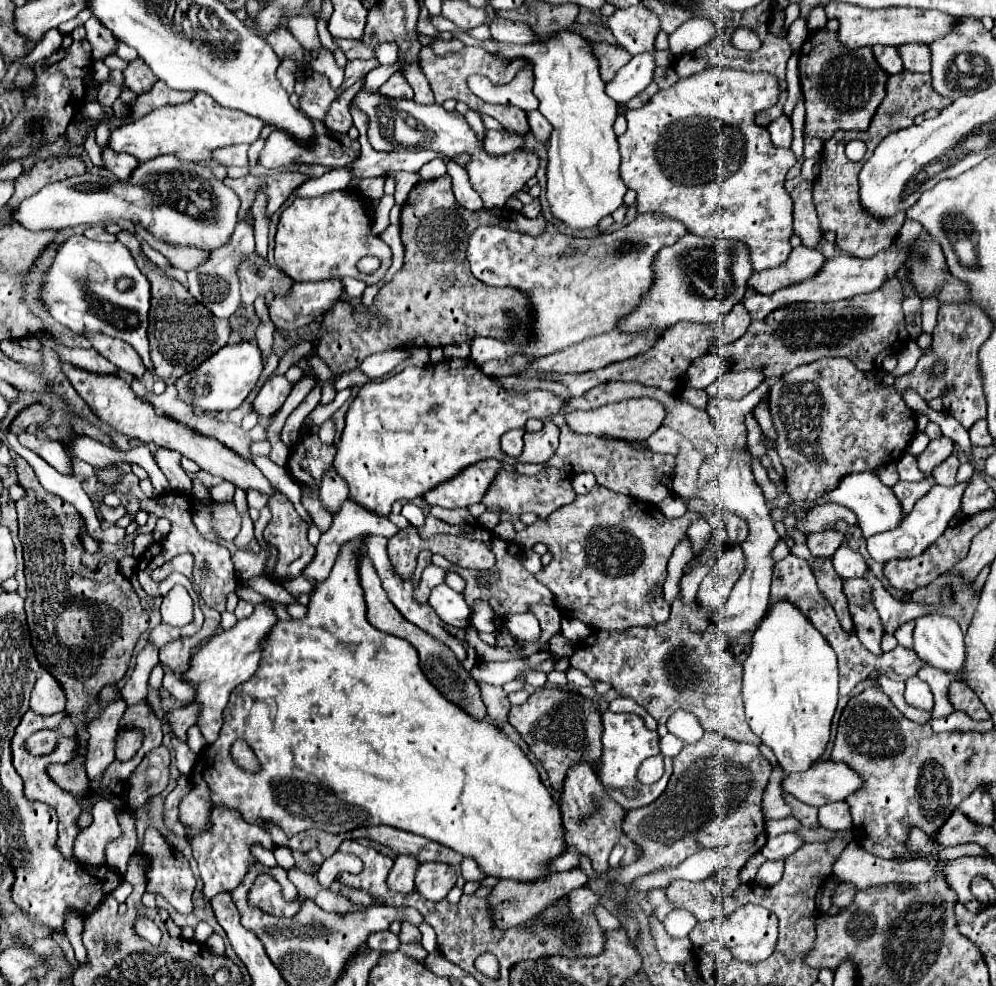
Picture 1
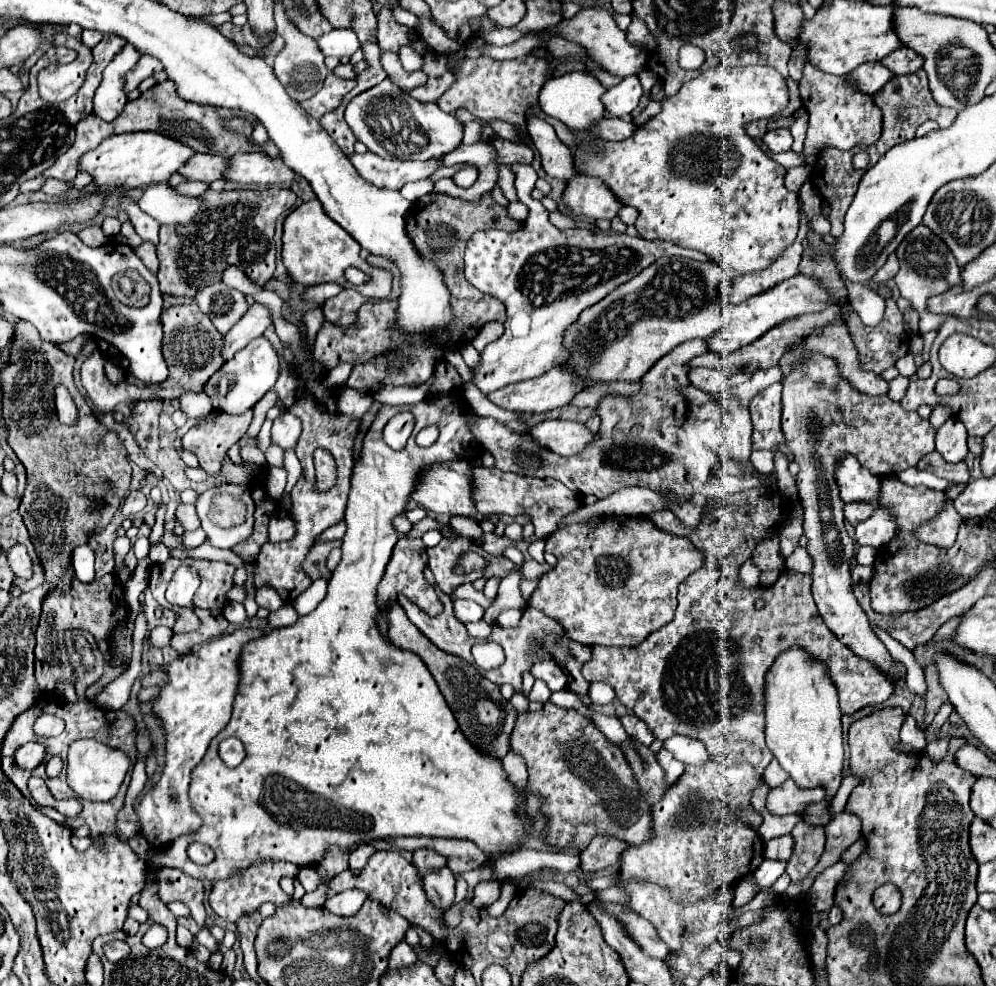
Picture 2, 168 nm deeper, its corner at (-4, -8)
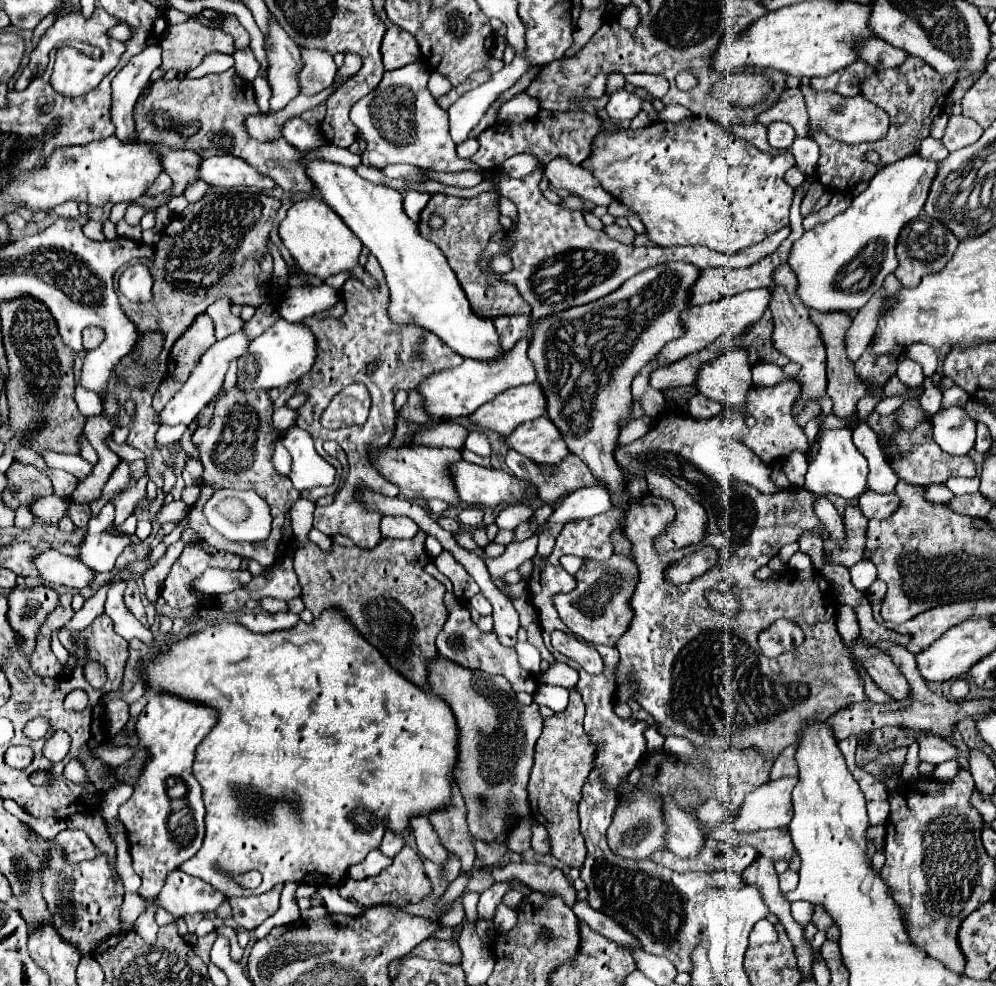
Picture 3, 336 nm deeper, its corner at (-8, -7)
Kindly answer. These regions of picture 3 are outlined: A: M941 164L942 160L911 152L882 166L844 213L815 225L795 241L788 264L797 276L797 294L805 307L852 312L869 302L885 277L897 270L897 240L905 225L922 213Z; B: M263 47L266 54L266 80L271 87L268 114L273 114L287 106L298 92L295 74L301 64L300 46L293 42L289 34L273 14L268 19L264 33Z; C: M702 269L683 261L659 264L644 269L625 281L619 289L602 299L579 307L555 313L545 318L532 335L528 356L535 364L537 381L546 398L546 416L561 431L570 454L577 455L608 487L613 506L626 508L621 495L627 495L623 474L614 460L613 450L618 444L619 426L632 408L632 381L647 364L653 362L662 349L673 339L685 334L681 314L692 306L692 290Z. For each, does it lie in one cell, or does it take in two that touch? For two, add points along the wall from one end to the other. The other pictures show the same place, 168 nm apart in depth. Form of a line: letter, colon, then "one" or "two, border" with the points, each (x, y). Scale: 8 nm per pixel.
A: one
B: one
C: one

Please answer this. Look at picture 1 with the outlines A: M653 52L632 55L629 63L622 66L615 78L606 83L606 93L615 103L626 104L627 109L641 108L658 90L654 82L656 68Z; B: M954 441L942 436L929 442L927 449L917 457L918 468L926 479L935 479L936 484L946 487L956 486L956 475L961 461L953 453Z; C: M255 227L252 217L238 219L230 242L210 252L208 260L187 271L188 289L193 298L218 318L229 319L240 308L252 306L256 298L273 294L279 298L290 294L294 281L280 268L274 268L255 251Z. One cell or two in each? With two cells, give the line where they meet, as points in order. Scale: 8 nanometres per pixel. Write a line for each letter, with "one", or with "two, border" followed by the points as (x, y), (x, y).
A: two, border (653, 82), (651, 81), (637, 95), (625, 103)
B: two, border (952, 453), (933, 470), (933, 477)
C: two, border (254, 251), (248, 254), (236, 268), (240, 298), (243, 305)

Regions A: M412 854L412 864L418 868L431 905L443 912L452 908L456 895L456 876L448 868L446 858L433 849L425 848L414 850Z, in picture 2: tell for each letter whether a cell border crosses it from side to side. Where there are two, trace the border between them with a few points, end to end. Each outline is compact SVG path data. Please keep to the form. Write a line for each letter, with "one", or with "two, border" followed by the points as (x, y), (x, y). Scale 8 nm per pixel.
A: two, border (446, 866), (432, 868), (422, 877)

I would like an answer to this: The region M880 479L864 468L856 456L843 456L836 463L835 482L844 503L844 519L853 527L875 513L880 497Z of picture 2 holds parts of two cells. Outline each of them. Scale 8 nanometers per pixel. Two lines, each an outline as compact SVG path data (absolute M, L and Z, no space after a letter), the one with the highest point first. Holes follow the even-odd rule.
M853 455L843 456L835 466L835 482L838 483L843 503L866 502L877 506L880 497L880 479L864 468Z
M866 502L844 503L844 519L847 519L855 527L866 518L871 518L876 507L876 505L870 505Z

